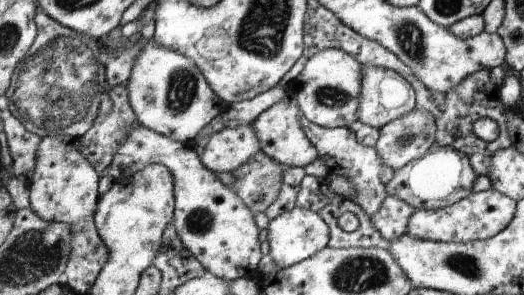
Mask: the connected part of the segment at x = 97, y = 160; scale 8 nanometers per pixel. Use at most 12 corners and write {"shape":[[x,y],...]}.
{"shape":[[127,84],[107,96],[112,112],[80,139],[100,175],[114,162],[128,134],[142,126]]}

